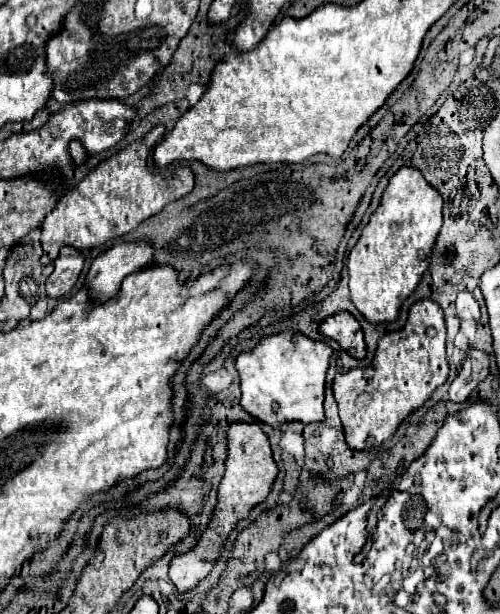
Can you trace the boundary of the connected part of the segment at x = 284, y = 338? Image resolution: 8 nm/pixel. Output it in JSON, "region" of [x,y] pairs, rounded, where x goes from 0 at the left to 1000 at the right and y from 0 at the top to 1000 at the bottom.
{"region":[[[570,537],[522,550],[522,557],[470,583],[482,619],[482,661],[518,687],[558,694],[566,687],[642,687],[650,606],[662,583],[662,564],[618,547]]]}

